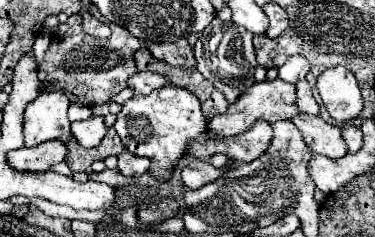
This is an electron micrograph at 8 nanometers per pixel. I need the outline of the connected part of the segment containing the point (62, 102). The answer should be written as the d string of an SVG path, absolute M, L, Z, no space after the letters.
M42 91L32 103L28 103L28 107L24 111L24 145L34 147L44 141L68 135L70 133L70 121L66 117L68 105L70 105L70 101L64 93L50 93L50 91L48 93Z

